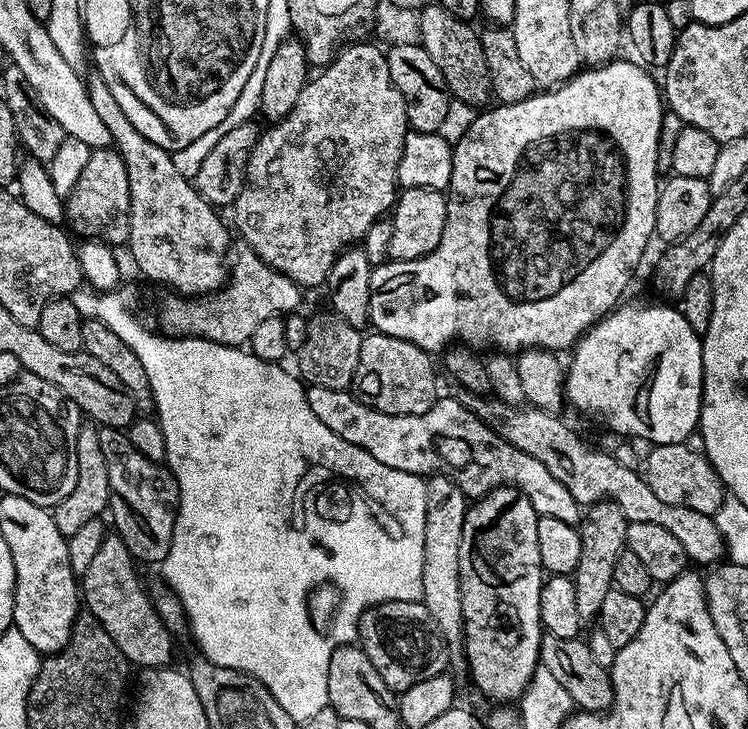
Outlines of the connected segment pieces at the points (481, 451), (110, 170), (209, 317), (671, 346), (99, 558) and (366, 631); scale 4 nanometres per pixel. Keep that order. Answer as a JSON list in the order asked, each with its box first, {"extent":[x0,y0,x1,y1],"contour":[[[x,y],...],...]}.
[{"extent":[305,385,582,525],"contour":[[[309,385],[305,392],[310,410],[330,430],[394,470],[425,478],[443,474],[450,477],[469,498],[485,496],[495,488],[514,486],[530,498],[530,506],[534,506],[539,517],[559,518],[561,522],[575,525],[579,525],[582,519],[582,506],[574,494],[570,494],[570,490],[566,490],[566,486],[562,486],[562,482],[558,482],[558,478],[554,478],[538,458],[530,458],[530,454],[502,439],[472,411],[466,410],[457,397],[439,397],[424,414],[390,415],[366,407],[347,389]]]},{"extent":[64,147,130,246],"contour":[[[115,147],[92,149],[90,162],[86,162],[77,185],[66,197],[64,214],[67,227],[77,237],[80,235],[84,240],[99,240],[101,244],[109,246],[127,245],[130,230],[130,182],[126,178],[124,159]]]},{"extent":[160,239,302,348],"contour":[[[237,239],[229,247],[228,263],[230,271],[223,288],[218,289],[216,292],[209,292],[207,296],[197,296],[195,298],[179,294],[168,294],[168,297],[161,302],[160,324],[164,327],[161,329],[167,335],[197,336],[203,340],[218,342],[234,348],[247,345],[252,339],[254,330],[258,330],[258,326],[262,326],[262,322],[266,322],[266,318],[274,318],[275,316],[283,318],[299,309],[296,307],[299,306],[300,295],[302,295],[300,285],[295,284],[290,278],[286,278],[286,274],[282,274],[271,268],[266,262],[262,262],[262,258],[258,258],[258,254],[254,254],[254,250],[245,240]]]},{"extent":[564,303,704,446],"contour":[[[621,303],[589,328],[571,349],[572,361],[567,361],[564,382],[567,403],[588,416],[597,416],[620,438],[649,440],[647,443],[652,446],[683,444],[691,432],[693,435],[697,431],[700,422],[704,389],[700,341],[701,337],[692,329],[690,322],[682,318],[679,307]]]},{"extent":[82,534,173,669],"contour":[[[115,534],[105,535],[98,555],[90,561],[86,574],[82,577],[82,604],[87,611],[98,618],[102,630],[114,638],[114,646],[122,650],[129,665],[137,669],[167,668],[173,663],[173,633],[162,622],[152,604],[149,589],[144,588],[140,576],[136,573],[137,561],[133,560],[126,542]]]},{"extent":[358,600,449,694],"contour":[[[418,600],[382,602],[367,608],[360,619],[358,644],[366,658],[374,662],[374,670],[382,674],[382,682],[397,694],[426,678],[445,675],[449,667],[448,643],[434,626],[434,618],[430,618],[426,606]]]}]

